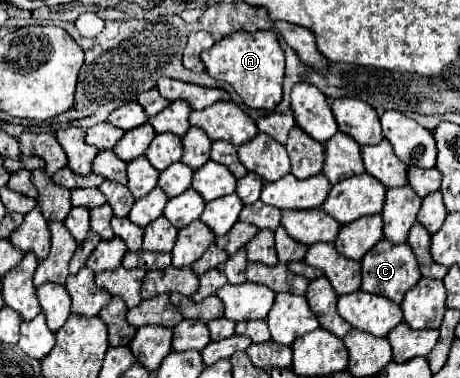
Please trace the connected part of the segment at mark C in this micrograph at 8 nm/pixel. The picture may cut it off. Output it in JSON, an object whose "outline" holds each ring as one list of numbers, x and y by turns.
{"outline":[[388,239,378,241,362,259,362,291,384,295,394,303,402,303,404,293,420,281,420,267,414,251,408,243,390,243]]}

